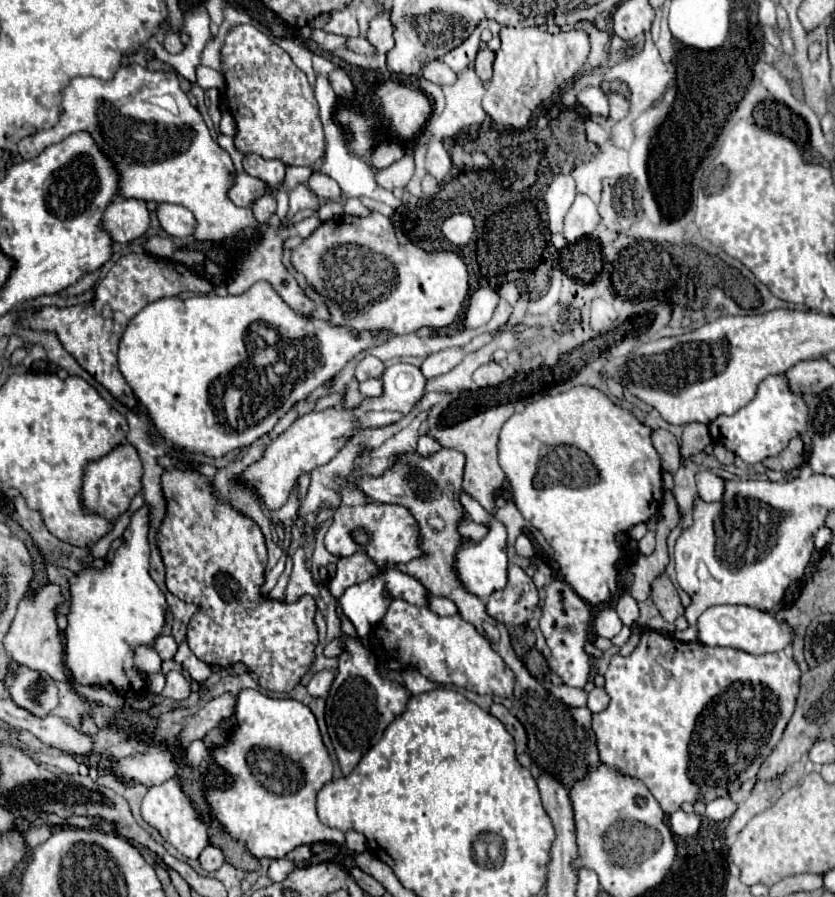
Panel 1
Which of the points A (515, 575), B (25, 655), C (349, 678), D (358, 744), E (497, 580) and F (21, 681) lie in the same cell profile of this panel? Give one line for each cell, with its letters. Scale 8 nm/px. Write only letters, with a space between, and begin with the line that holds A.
A
B
C D
E
F

